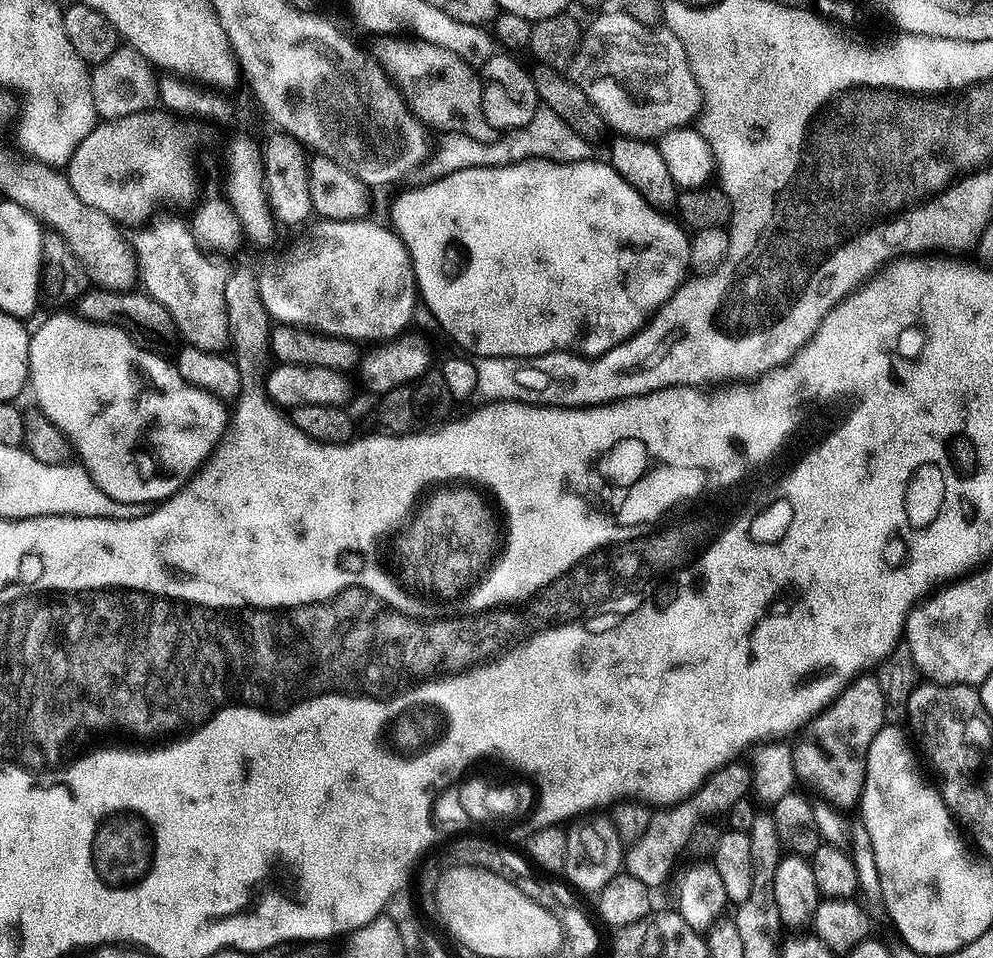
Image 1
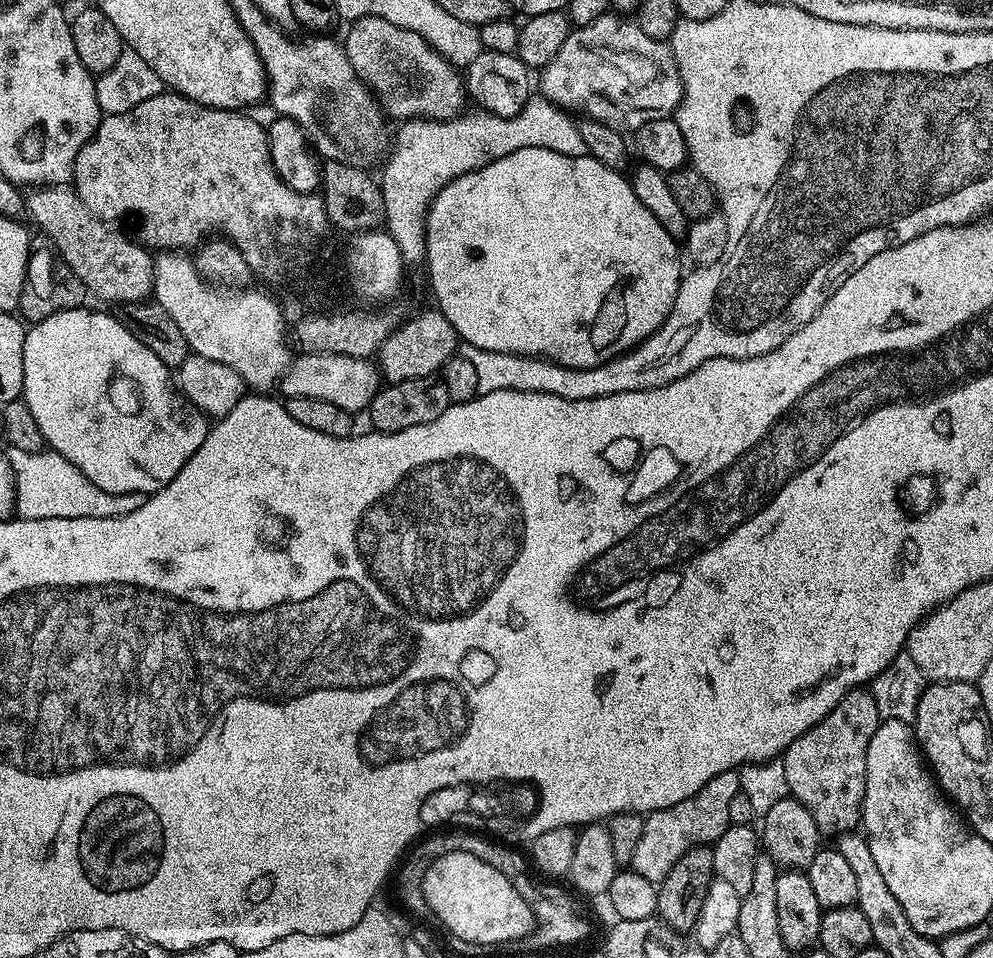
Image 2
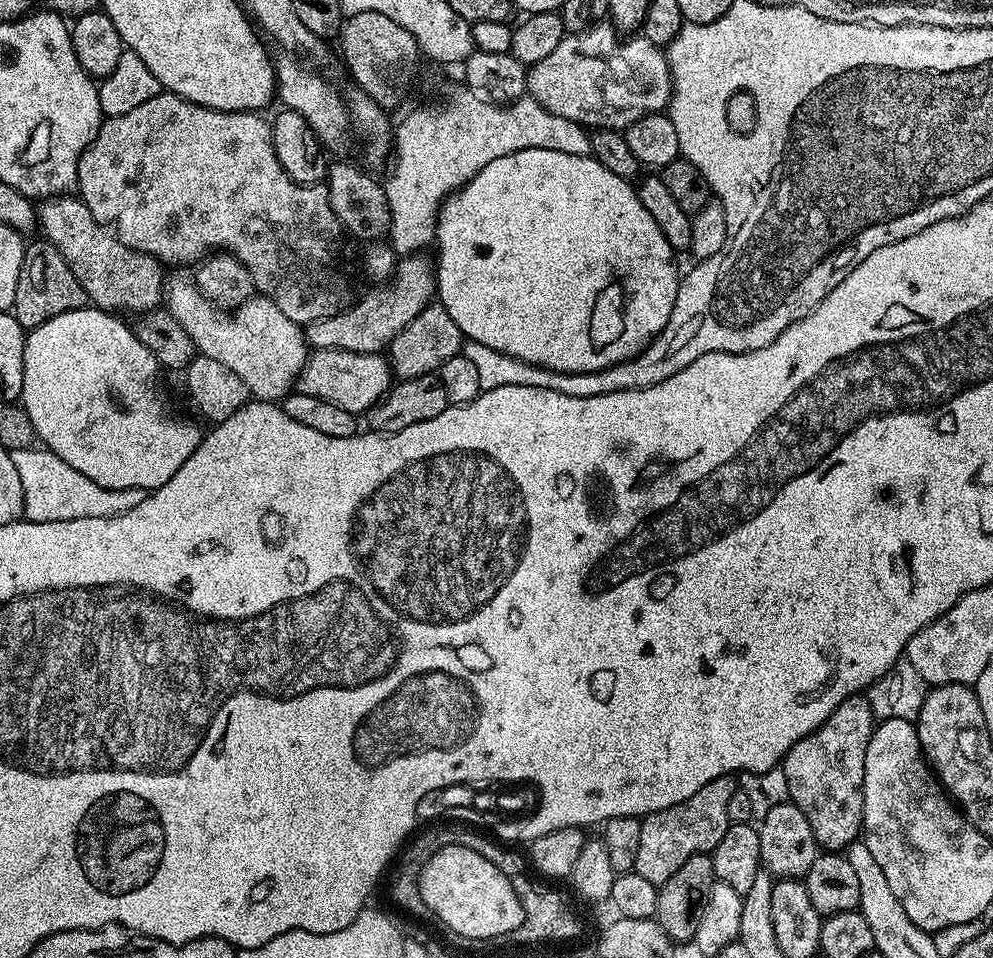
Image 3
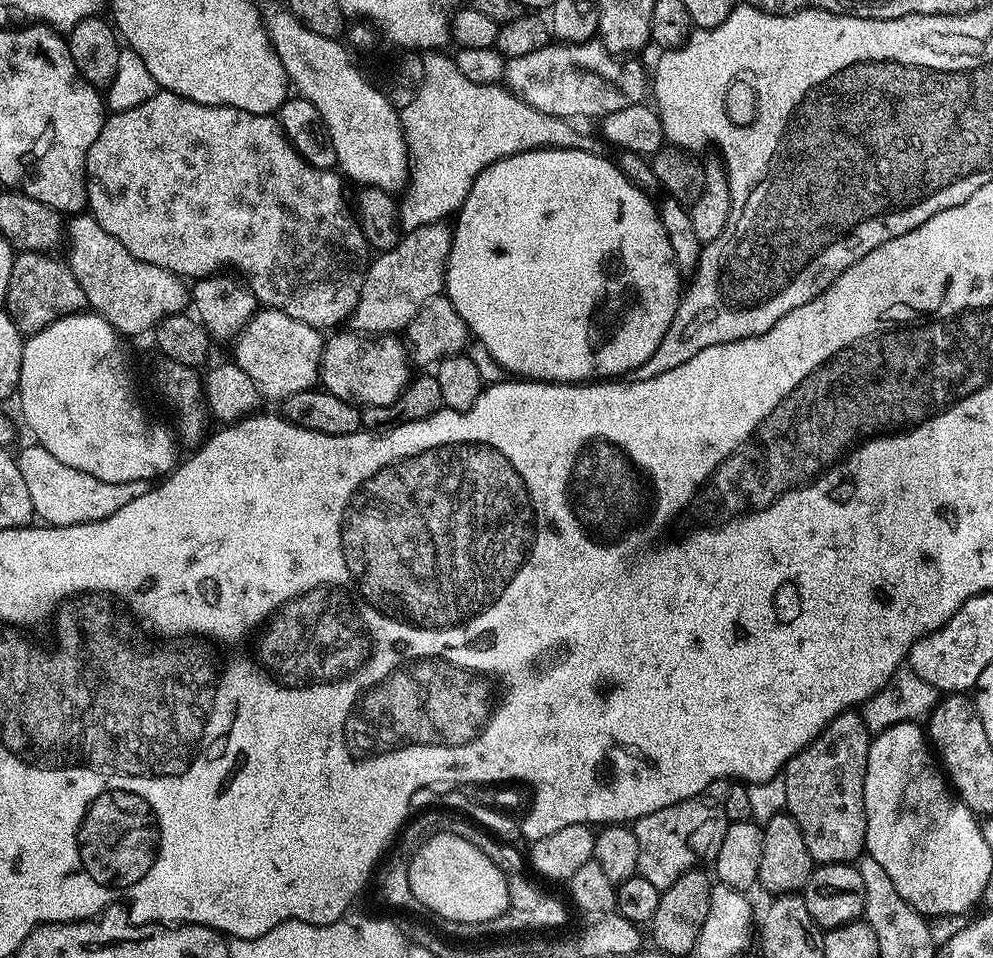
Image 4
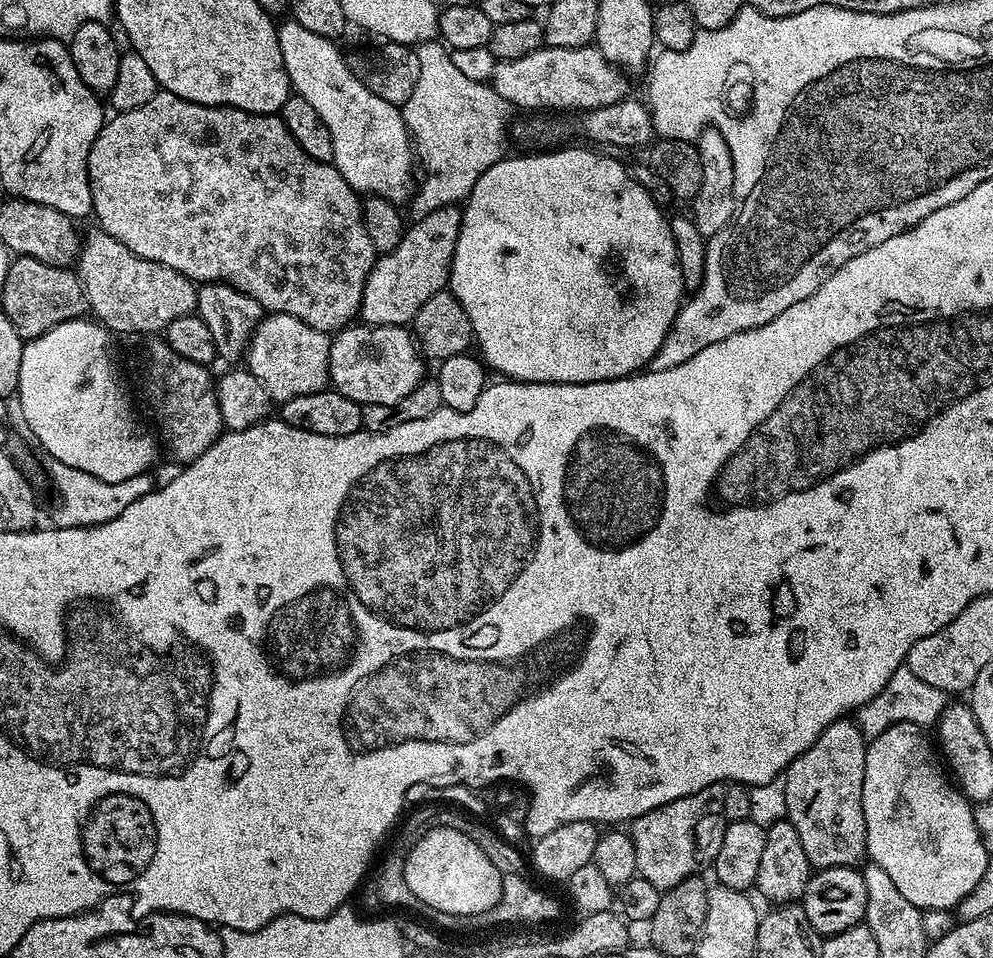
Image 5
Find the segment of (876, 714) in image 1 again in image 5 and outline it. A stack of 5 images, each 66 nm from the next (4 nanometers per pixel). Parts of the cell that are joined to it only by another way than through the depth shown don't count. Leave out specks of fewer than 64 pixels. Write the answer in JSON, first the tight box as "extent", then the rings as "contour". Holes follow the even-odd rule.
{"extent":[782,719,868,869],"contour":[[[855,719],[836,720],[814,743],[790,766],[784,769],[782,775],[786,782],[786,818],[798,830],[798,838],[802,842],[802,850],[806,850],[806,858],[812,863],[813,869],[821,868],[851,868],[859,865],[859,860],[865,859],[868,843],[866,842],[866,818],[862,810],[862,782],[866,774],[866,750],[862,730]]]}

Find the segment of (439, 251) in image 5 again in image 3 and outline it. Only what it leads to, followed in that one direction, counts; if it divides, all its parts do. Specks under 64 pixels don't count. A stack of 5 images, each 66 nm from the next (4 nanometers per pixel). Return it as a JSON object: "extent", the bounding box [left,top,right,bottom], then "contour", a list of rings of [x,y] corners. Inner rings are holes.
{"extent":[306,252,436,354],"contour":[[[424,252],[402,256],[397,259],[386,286],[376,286],[373,292],[366,293],[357,304],[355,301],[336,316],[307,325],[306,339],[313,349],[337,348],[380,354],[402,329],[410,326],[410,322],[414,322],[414,318],[433,303],[435,296],[436,266],[433,257]]]}

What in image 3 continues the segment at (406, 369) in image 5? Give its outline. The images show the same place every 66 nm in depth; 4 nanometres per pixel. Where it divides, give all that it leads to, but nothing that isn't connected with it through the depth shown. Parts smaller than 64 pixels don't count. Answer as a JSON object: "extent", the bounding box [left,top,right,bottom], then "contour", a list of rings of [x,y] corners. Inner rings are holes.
{"extent":[295,348,393,414],"contour":[[[318,348],[309,355],[295,387],[302,394],[314,394],[314,398],[322,398],[322,402],[331,402],[341,410],[364,414],[384,397],[393,380],[391,367],[383,355]]]}

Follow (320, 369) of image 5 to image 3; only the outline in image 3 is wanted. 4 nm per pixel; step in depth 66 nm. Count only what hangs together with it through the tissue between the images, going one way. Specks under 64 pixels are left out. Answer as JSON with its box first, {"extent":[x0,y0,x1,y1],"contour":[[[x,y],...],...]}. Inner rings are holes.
{"extent":[166,275,310,401],"contour":[[[169,275],[166,280],[166,311],[178,318],[199,355],[214,358],[214,362],[222,362],[222,366],[234,370],[257,400],[283,401],[293,391],[310,355],[305,329],[290,322],[274,302],[259,294],[253,295],[233,312],[218,310],[198,290],[195,279]]]}

